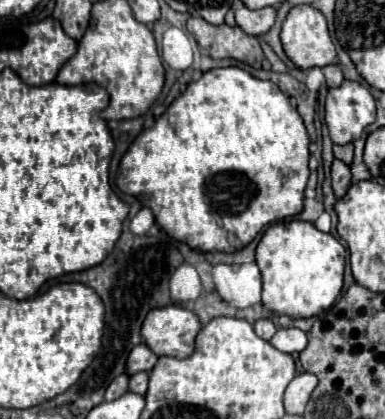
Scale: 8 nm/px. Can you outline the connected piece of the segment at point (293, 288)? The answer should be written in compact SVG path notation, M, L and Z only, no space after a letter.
M294 219L270 225L256 247L256 265L262 273L262 305L294 319L328 311L342 289L344 261L344 245L330 233L318 231L314 223Z

